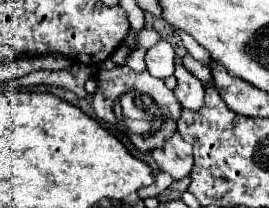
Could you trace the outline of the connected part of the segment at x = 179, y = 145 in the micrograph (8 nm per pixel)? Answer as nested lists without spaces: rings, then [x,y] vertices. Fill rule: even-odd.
[[[174,131],[174,135],[170,139],[166,139],[166,143],[162,147],[156,147],[152,151],[152,157],[164,173],[172,175],[174,181],[190,175],[192,147],[178,135],[178,131]]]

